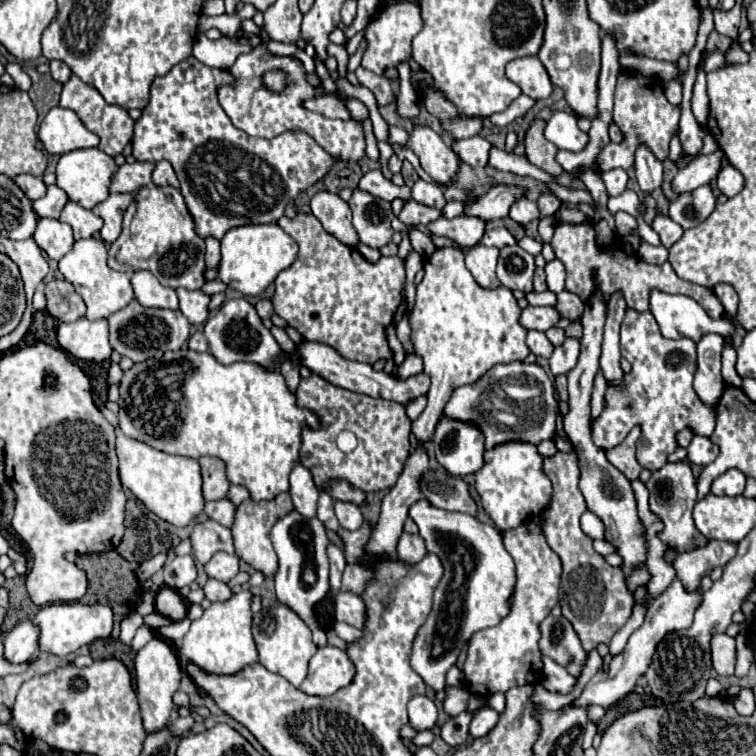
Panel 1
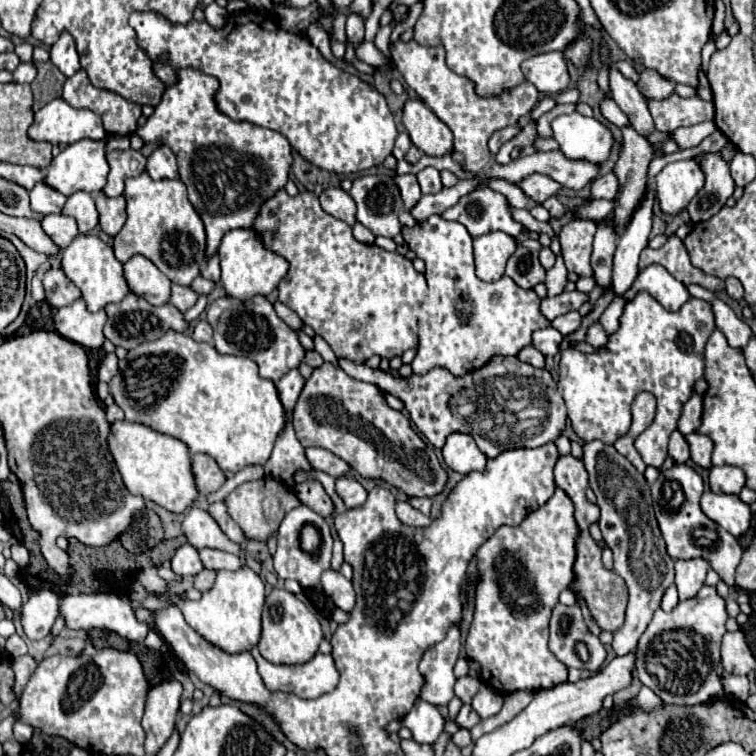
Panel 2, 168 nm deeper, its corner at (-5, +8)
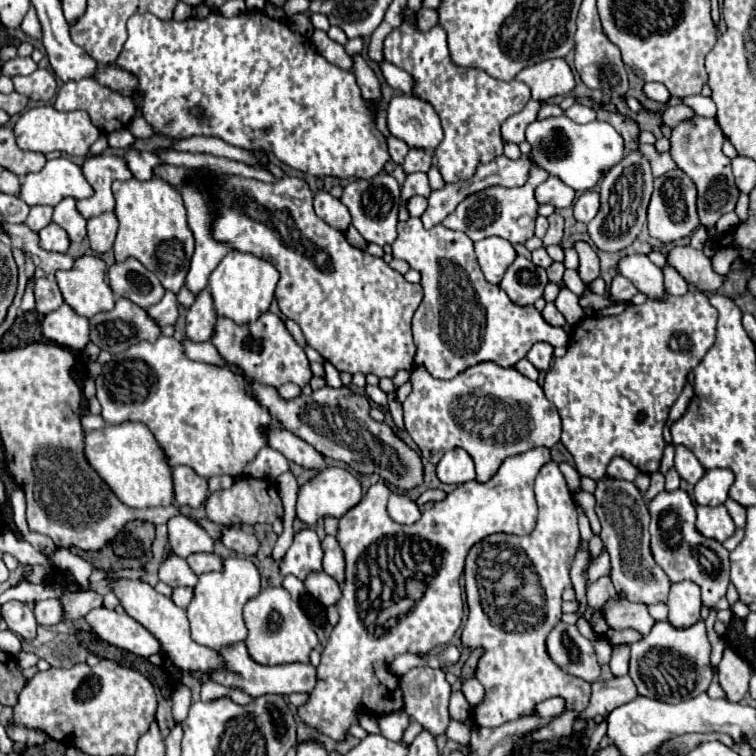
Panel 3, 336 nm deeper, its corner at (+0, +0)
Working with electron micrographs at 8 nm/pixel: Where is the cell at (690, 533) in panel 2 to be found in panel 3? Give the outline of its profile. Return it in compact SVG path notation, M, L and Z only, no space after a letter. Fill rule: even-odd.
M662 491L658 493L650 505L650 549L654 561L664 569L664 573L670 577L672 583L690 579L694 581L702 591L702 605L714 607L718 599L726 595L726 587L730 583L730 561L728 551L722 547L722 543L706 539L700 535L694 527L696 523L696 511L694 503L688 493L684 491ZM710 549L712 553L706 553Z

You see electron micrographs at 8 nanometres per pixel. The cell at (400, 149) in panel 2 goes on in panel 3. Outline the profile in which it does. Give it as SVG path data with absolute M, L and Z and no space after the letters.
M388 137L388 151L390 151L390 157L392 157L392 161L394 163L402 163L404 161L404 157L406 157L406 153L410 151L410 147L402 141L402 139L398 139L398 137Z

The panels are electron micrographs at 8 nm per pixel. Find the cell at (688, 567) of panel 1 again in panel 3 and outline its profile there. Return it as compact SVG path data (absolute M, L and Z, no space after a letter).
M680 581L672 583L670 595L666 601L670 613L668 621L676 629L686 629L688 625L694 625L701 618L701 591L694 581Z

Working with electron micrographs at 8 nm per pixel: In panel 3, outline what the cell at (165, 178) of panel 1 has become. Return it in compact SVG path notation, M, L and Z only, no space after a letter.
M130 147L130 149L122 155L122 159L126 161L130 173L132 173L136 179L140 179L140 181L152 179L152 177L154 177L154 171L152 171L152 169L154 169L158 163L162 163L154 153L150 153L150 151L138 151L138 149L134 149L134 147Z

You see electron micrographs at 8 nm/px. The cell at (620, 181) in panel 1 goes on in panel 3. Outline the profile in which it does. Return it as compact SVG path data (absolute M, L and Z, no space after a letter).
M586 191L574 203L574 219L588 223L598 213L598 207L600 207L600 195L596 191Z

